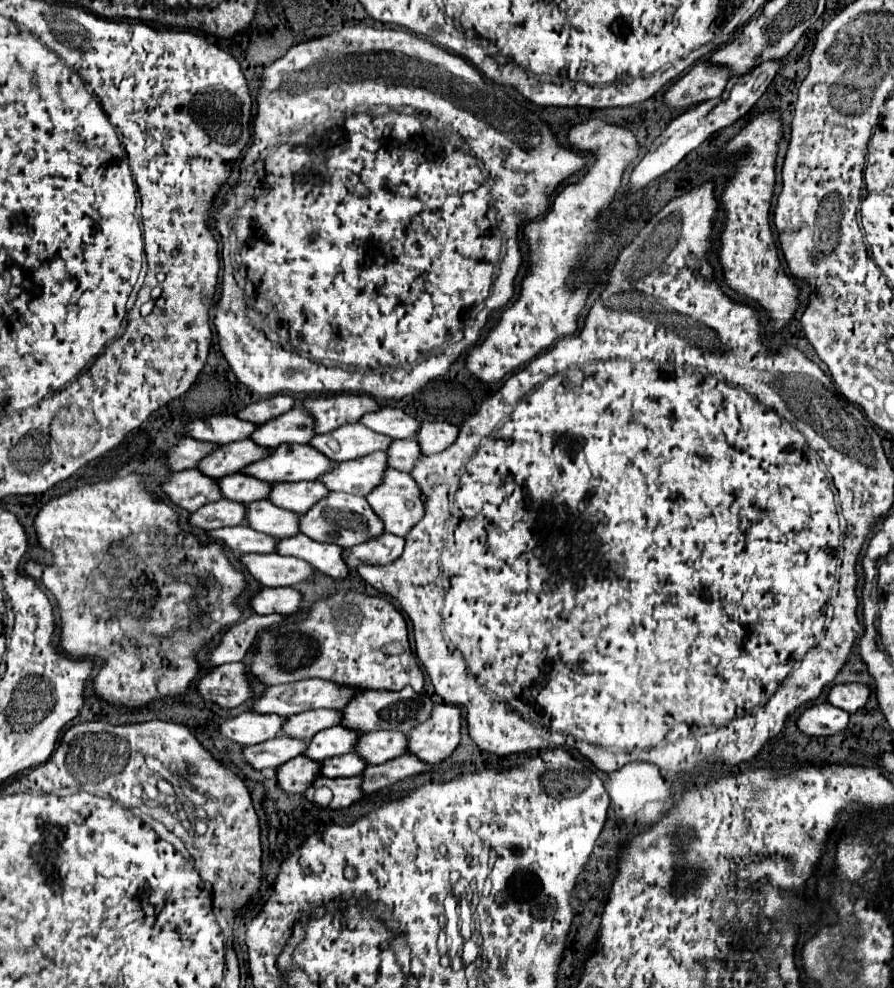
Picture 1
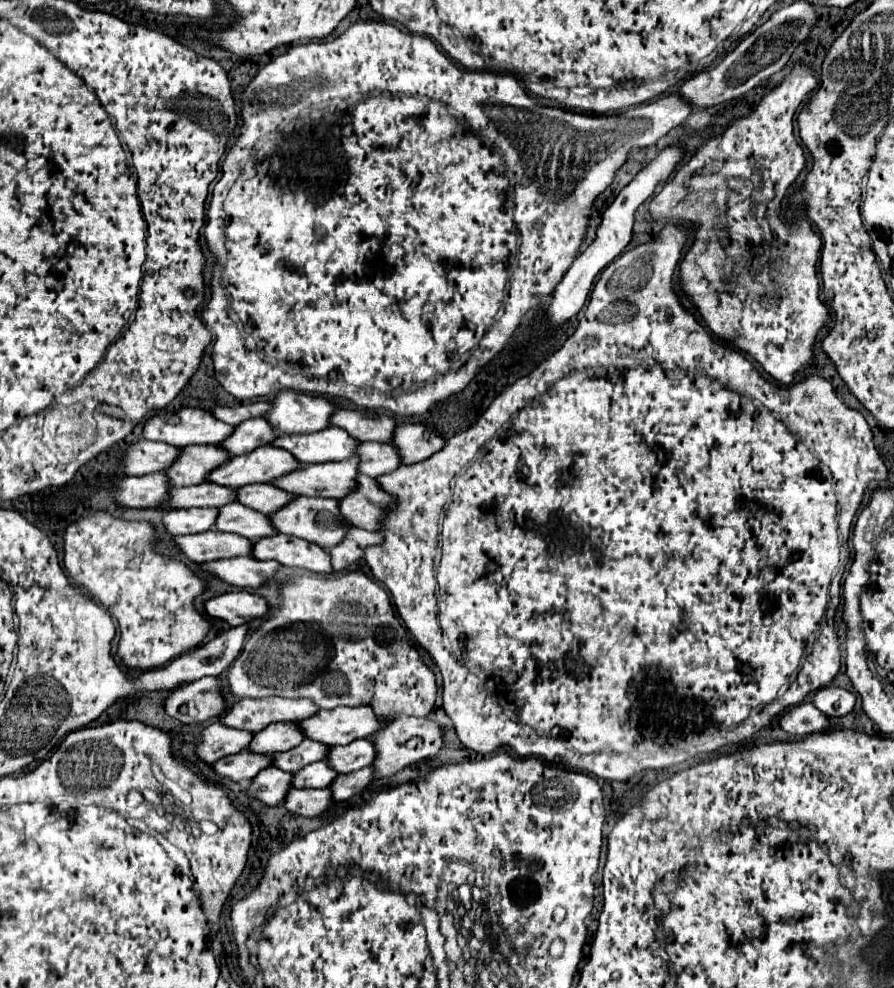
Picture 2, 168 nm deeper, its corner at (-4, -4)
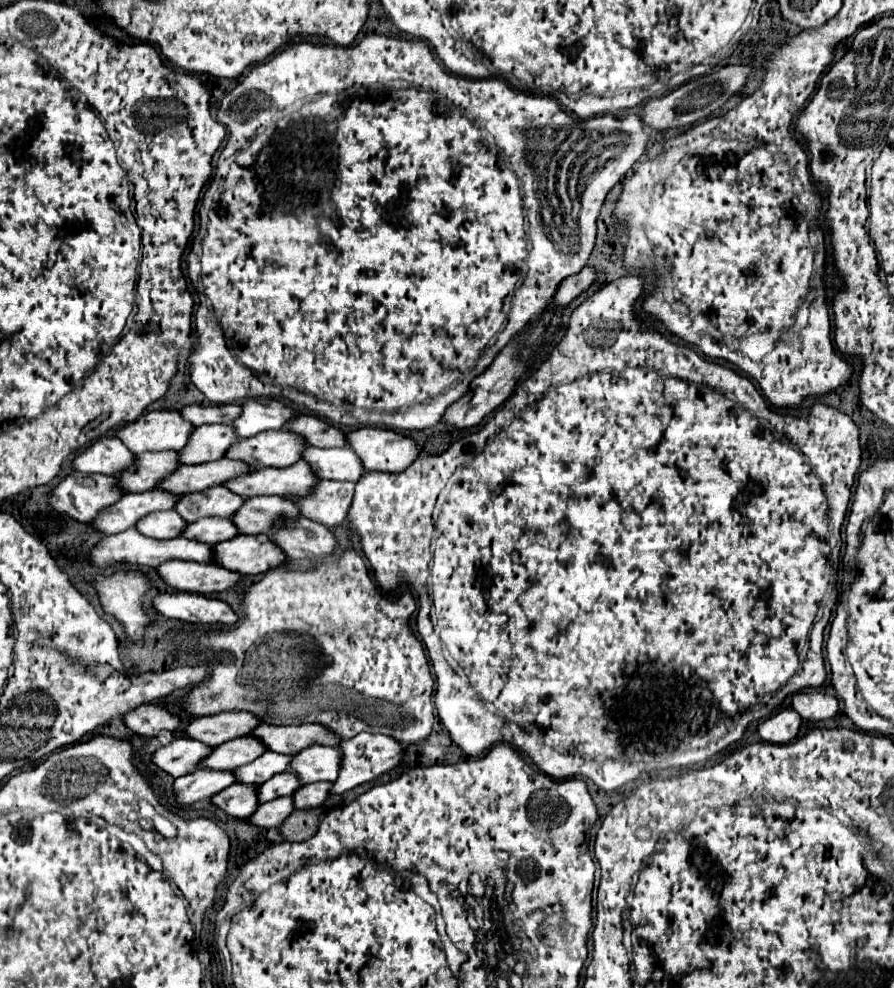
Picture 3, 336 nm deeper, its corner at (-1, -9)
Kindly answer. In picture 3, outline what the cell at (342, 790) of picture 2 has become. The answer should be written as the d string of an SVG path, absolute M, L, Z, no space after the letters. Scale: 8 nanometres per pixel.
M315 782L315 784L305 784L299 786L293 794L293 804L297 810L309 810L309 808L317 808L319 804L323 804L323 800L329 796L329 782Z

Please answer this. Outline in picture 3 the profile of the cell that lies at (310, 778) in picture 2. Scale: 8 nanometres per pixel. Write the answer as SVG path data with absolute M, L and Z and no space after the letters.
M281 772L257 786L257 800L259 800L259 804L263 804L263 802L275 800L281 796L291 796L291 792L295 792L295 788L299 788L299 780L295 780L295 776L291 776L291 772Z

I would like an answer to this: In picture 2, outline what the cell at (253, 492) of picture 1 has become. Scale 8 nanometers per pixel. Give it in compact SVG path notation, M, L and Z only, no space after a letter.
M202 483L194 487L174 487L170 491L170 505L178 509L186 507L224 507L228 503L238 501L236 489L218 483Z

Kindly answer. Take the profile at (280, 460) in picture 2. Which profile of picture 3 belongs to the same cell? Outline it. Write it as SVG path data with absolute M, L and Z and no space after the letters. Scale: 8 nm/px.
M213 460L195 466L179 466L175 472L167 474L159 482L159 490L171 494L183 492L199 492L199 488L209 488L213 484L221 484L227 476L239 476L239 472L249 472L247 464L235 464L235 460Z

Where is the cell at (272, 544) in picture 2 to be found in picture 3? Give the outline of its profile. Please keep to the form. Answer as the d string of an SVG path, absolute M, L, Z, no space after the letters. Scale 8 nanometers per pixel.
M237 534L231 540L211 546L213 562L231 572L265 574L277 568L285 554L265 534Z

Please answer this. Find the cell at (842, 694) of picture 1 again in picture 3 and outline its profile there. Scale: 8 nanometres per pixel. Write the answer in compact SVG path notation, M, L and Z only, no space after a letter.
M823 690L797 692L791 698L791 708L803 720L827 720L837 714L837 698Z

